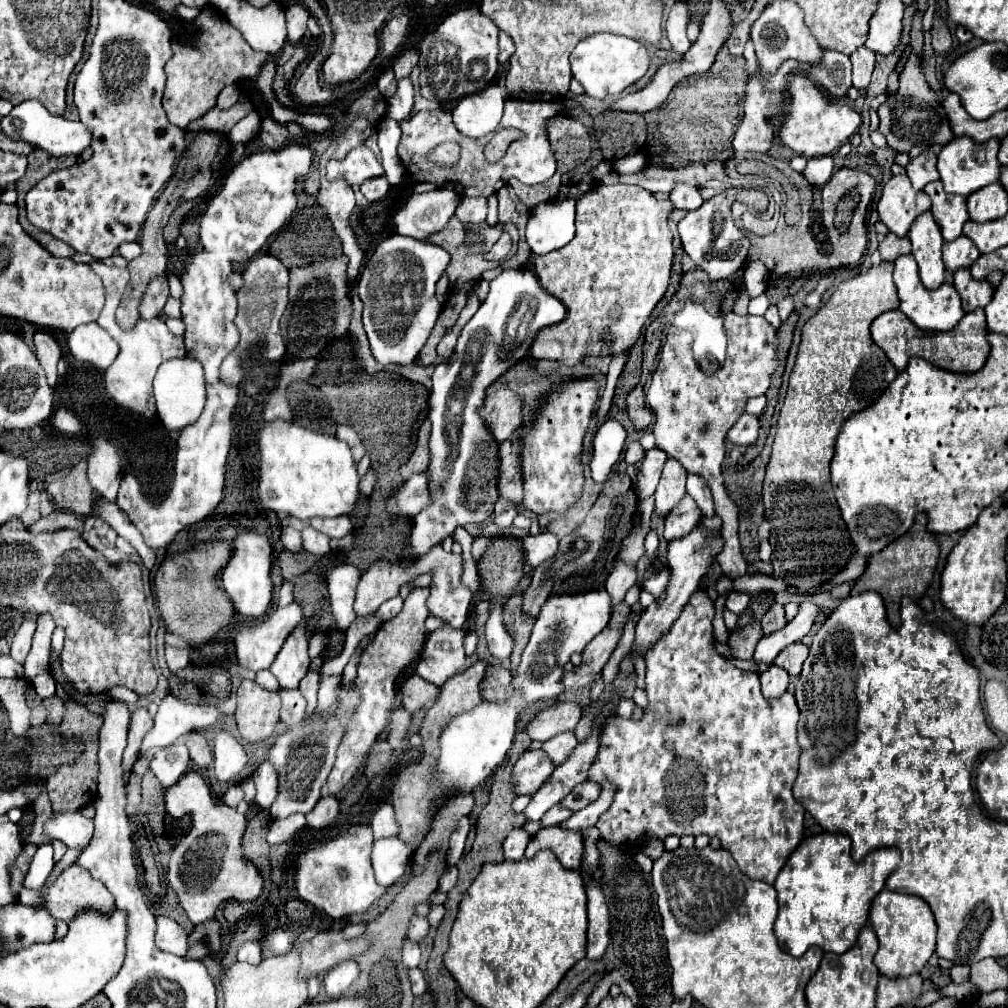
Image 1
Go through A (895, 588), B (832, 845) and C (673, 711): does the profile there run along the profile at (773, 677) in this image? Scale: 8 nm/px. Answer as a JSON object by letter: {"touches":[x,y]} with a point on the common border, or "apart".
{"A":"apart","B":"apart","C":{"touches":[762,692]}}

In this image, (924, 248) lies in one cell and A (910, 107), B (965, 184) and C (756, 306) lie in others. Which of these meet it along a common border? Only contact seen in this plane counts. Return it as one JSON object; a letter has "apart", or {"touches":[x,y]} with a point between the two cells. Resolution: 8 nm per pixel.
{"A":"apart","B":"apart","C":"apart"}

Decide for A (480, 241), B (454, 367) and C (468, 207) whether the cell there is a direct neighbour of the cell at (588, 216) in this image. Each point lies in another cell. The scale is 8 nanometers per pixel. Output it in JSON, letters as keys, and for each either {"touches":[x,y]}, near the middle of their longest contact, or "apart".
{"A":"apart","B":{"touches":[555,298]},"C":"apart"}

